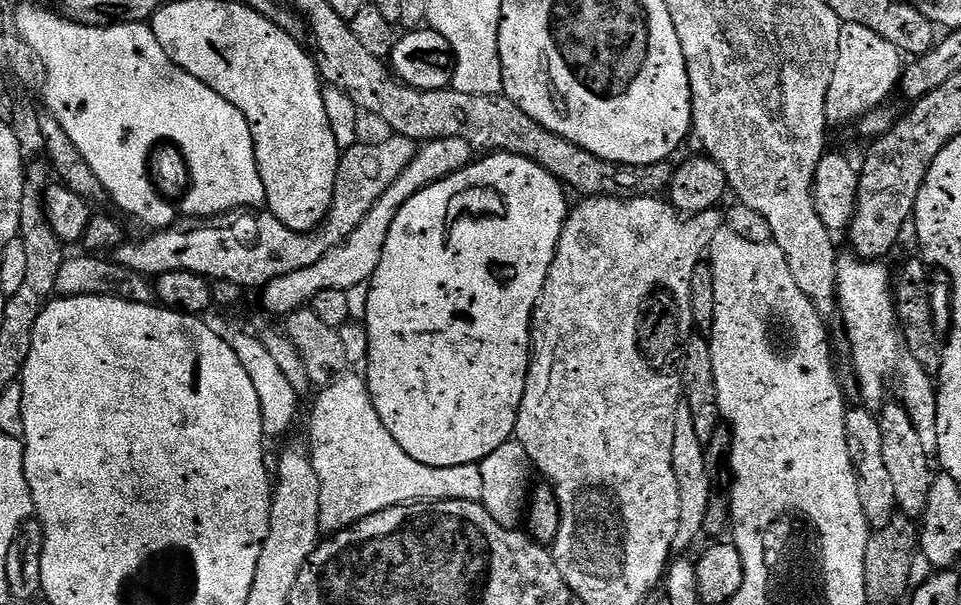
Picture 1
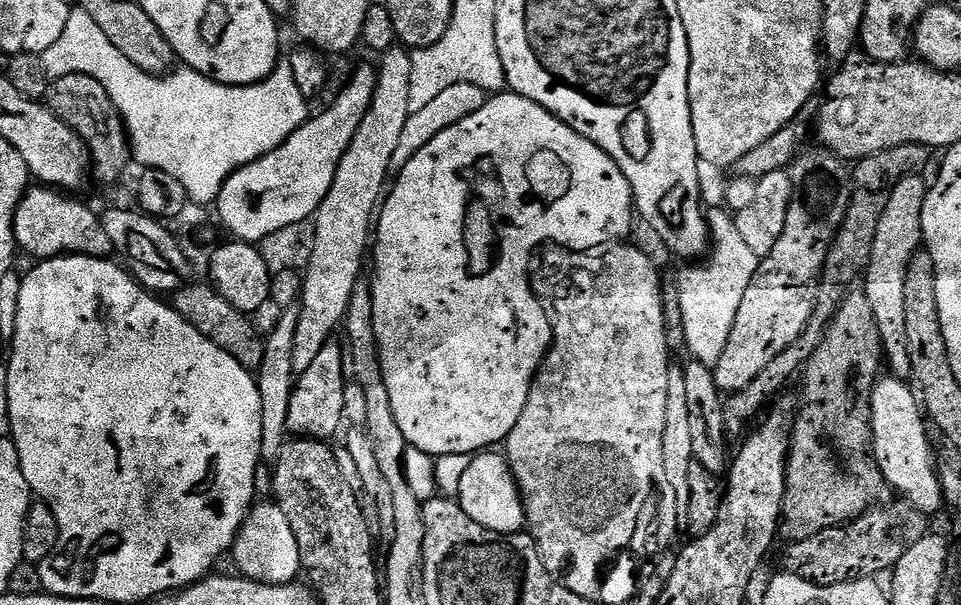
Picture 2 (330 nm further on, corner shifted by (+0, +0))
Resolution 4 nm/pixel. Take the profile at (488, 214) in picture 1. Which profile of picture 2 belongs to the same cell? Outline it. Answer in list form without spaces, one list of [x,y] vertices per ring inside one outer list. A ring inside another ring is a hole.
[[[511,90],[493,95],[486,106],[482,106],[482,110],[474,110],[474,114],[462,118],[462,122],[454,122],[454,126],[442,130],[442,134],[430,138],[430,142],[426,142],[426,146],[422,146],[422,150],[418,150],[418,154],[414,154],[410,162],[406,162],[401,172],[395,173],[394,183],[383,197],[382,207],[374,224],[376,269],[370,275],[370,283],[374,302],[374,334],[380,351],[382,374],[386,378],[386,391],[390,394],[394,418],[409,445],[433,458],[468,458],[507,441],[510,430],[514,430],[514,422],[518,422],[518,417],[522,415],[522,406],[526,406],[532,379],[544,363],[544,357],[548,355],[546,346],[550,312],[532,288],[530,254],[535,253],[539,245],[550,243],[559,244],[561,248],[573,252],[591,253],[592,248],[608,243],[611,245],[612,239],[620,242],[628,238],[632,232],[632,216],[634,220],[632,187],[614,158],[610,158],[610,154],[590,142],[590,138],[582,138],[582,134],[562,123],[530,98]]]

